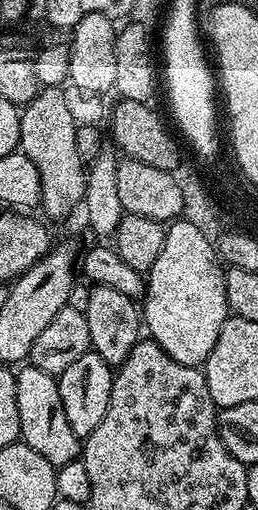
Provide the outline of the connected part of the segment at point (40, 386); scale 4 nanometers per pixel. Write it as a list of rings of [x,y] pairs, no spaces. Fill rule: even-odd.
[[[24,365],[16,371],[16,388],[20,439],[26,445],[30,445],[34,453],[42,453],[42,457],[46,457],[46,461],[50,461],[50,465],[54,468],[81,458],[82,441],[74,433],[74,429],[70,429],[70,421],[66,421],[66,409],[62,409],[57,376],[42,373],[42,369],[37,367]]]

